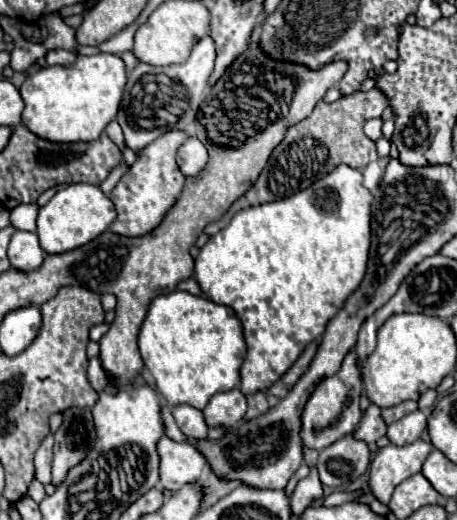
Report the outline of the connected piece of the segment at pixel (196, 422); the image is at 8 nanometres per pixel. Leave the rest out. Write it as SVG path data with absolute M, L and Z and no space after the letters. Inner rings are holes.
M176 405L172 409L172 415L174 415L178 427L182 429L182 433L186 433L186 437L190 437L190 439L206 437L208 425L206 425L200 409L196 409L192 405Z

